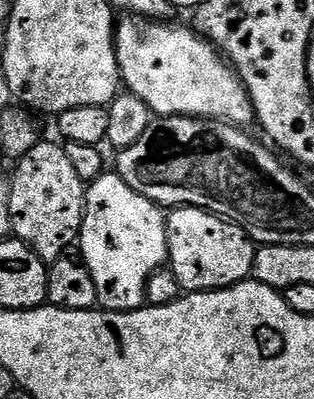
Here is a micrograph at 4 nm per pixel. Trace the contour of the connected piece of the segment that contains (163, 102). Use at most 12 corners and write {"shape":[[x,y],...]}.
{"shape":[[116,26],[127,93],[153,115],[247,127],[252,101],[195,29]]}

